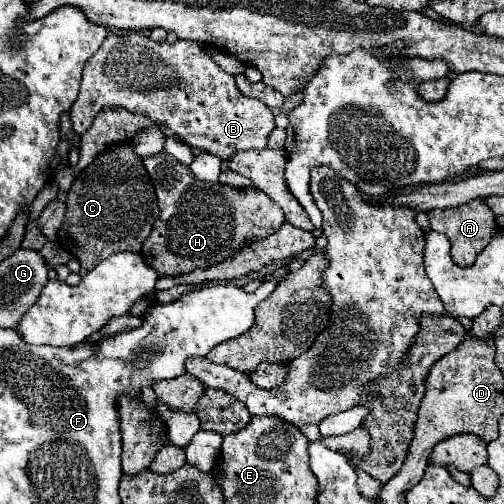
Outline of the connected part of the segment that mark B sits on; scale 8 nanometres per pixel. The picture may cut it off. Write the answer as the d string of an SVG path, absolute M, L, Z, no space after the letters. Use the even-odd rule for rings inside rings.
M140 33L108 35L104 45L88 59L80 95L70 109L76 133L84 133L104 109L126 109L160 121L190 147L204 149L220 159L232 159L238 151L264 149L274 129L272 109L238 91L234 75L220 69L196 41L156 43Z

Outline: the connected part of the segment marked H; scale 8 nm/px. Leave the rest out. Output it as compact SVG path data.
M164 151L160 155L144 159L144 165L158 195L160 217L142 245L142 257L148 265L152 265L152 269L156 269L160 277L182 277L186 273L192 273L194 269L208 269L212 265L218 265L220 261L230 259L236 251L252 245L254 241L262 241L270 233L276 233L284 223L282 209L256 187L234 189L232 185L224 183L204 183L192 175L188 165L182 165Z

